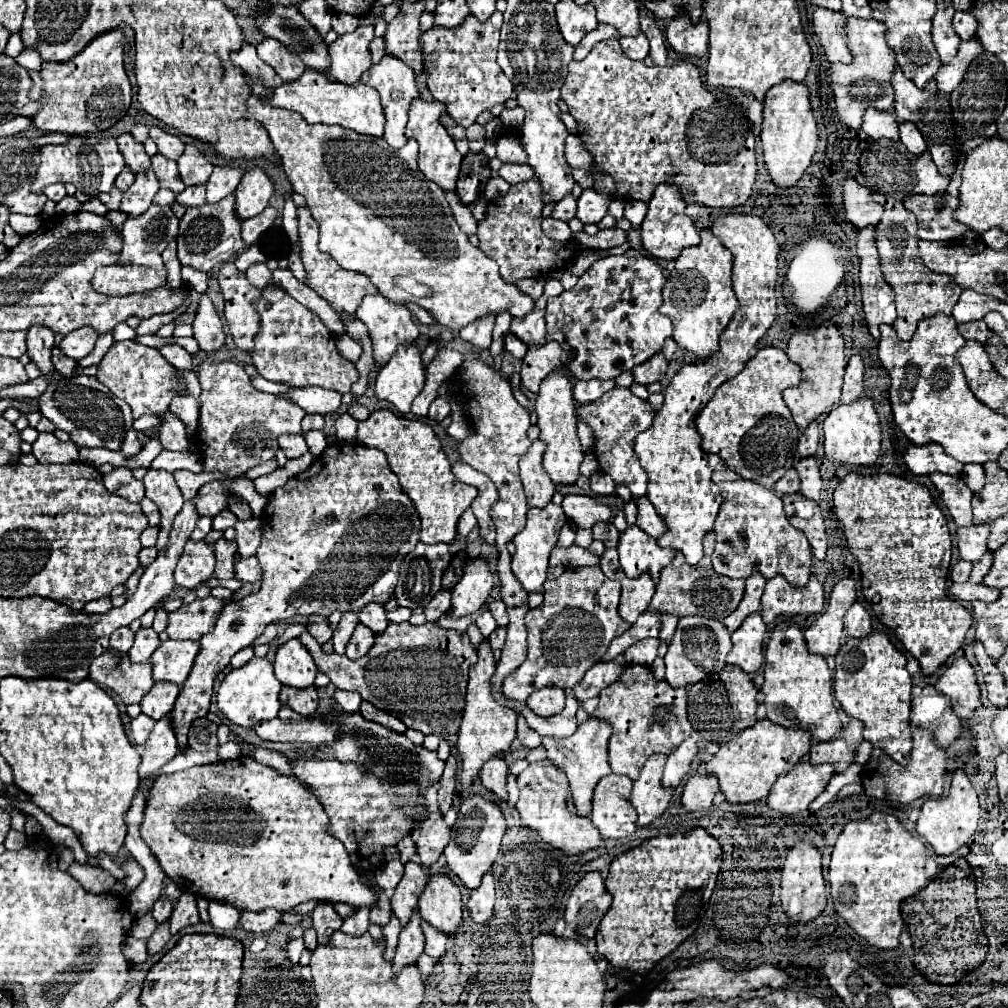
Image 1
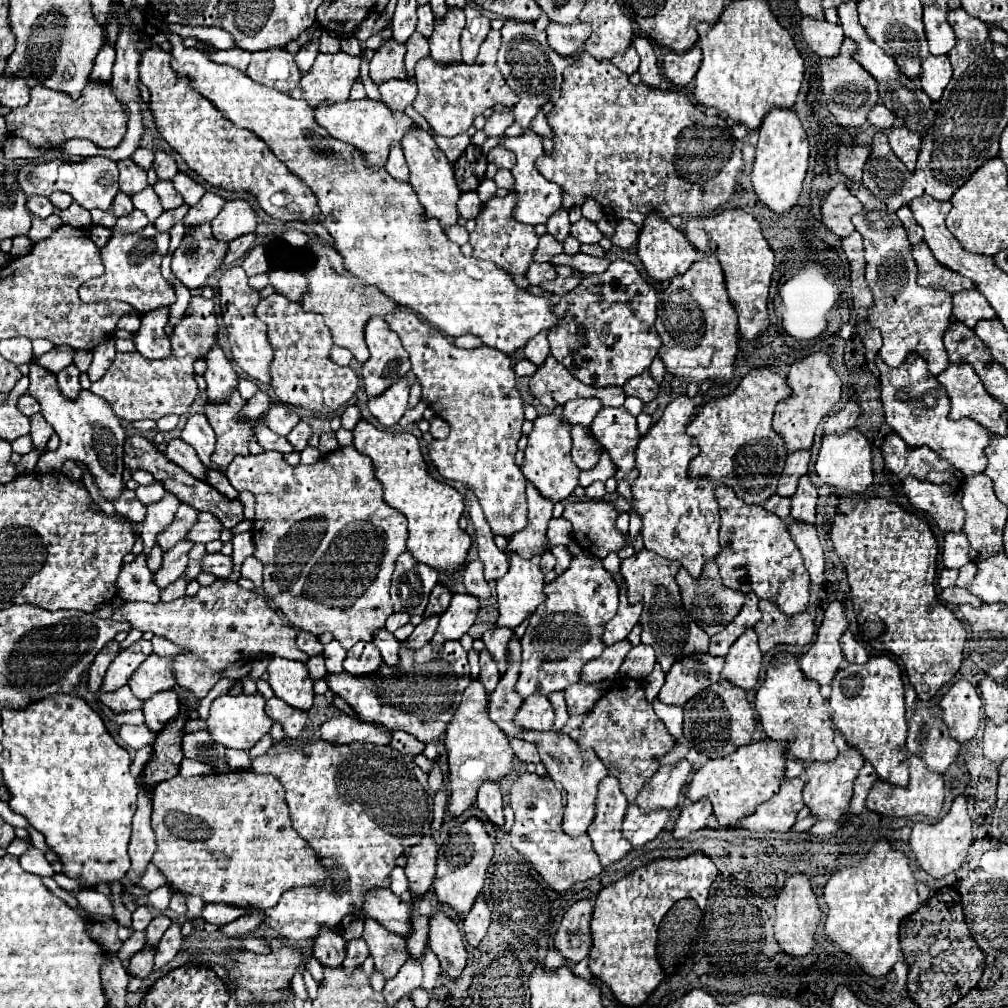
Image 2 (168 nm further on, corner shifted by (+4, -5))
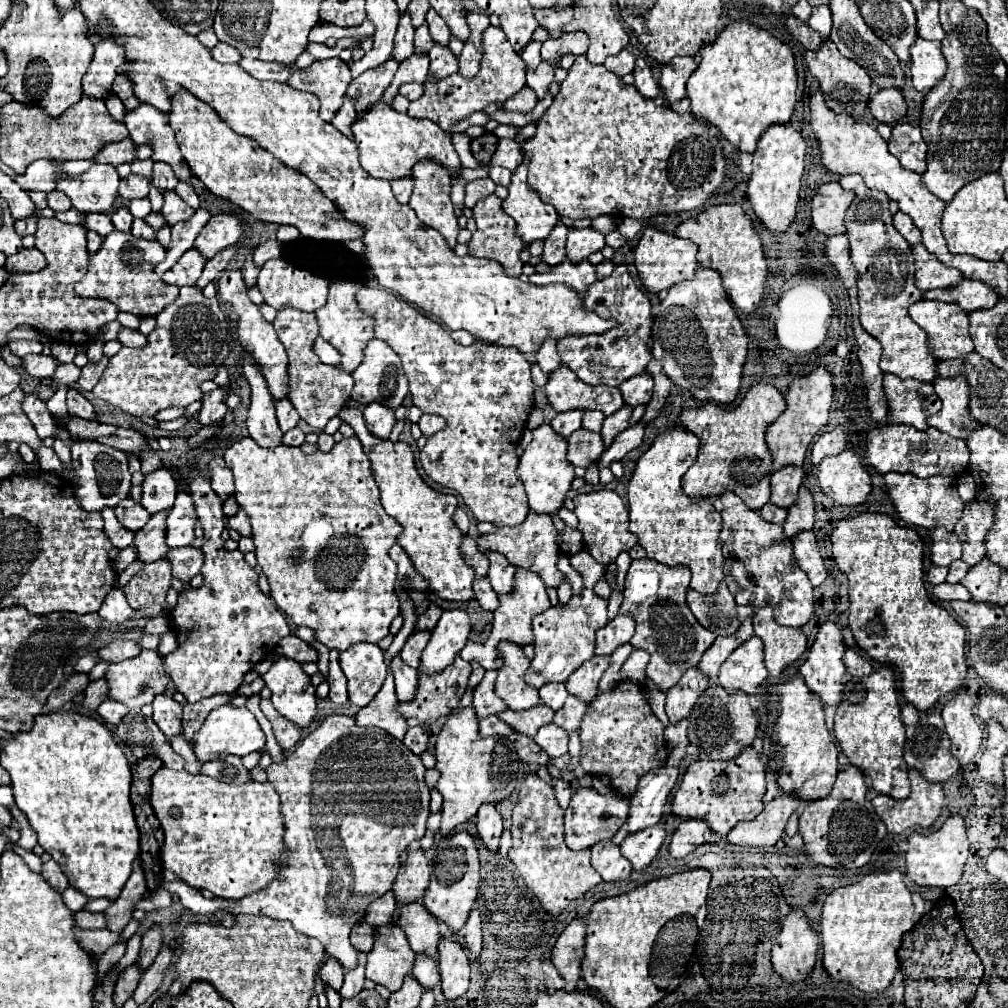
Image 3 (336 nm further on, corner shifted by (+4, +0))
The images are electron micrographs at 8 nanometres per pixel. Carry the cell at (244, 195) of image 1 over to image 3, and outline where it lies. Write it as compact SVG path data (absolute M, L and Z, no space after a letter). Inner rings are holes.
M218 213L206 223L202 233L198 235L194 247L206 257L214 257L218 251L234 245L242 237L242 219L232 213Z

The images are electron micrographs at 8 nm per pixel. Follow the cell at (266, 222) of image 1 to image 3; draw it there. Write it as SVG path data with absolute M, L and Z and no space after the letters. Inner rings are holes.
M238 245L228 247L226 251L220 251L218 255L214 255L214 259L210 259L210 261L204 265L204 273L200 275L200 279L198 279L196 287L198 287L198 289L204 289L204 287L206 287L206 283L210 283L210 281L218 279L218 277L220 277L220 273L226 269L228 261L236 255L236 251L238 251Z

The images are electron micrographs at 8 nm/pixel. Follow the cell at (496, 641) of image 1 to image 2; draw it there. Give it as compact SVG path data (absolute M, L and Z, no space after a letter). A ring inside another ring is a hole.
M488 652L480 654L480 682L486 688L486 694L490 696L498 684L498 668L494 668L494 660L490 660Z

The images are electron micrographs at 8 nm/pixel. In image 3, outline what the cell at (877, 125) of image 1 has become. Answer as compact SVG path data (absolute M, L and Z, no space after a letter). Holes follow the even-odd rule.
M882 89L870 99L868 109L880 123L892 125L906 117L906 99L898 89Z

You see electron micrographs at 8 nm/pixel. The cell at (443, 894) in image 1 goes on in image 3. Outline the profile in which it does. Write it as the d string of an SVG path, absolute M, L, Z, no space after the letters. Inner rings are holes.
M442 937L442 943L438 943L438 965L440 965L442 991L446 999L456 999L464 995L468 989L470 965L462 945L458 945L448 937Z

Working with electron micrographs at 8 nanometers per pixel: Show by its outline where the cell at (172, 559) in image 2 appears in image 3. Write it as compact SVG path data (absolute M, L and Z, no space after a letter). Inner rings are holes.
M158 559L154 563L146 563L142 571L138 571L128 585L122 587L128 603L140 611L140 615L158 617L168 609L166 591L172 581L170 561Z

